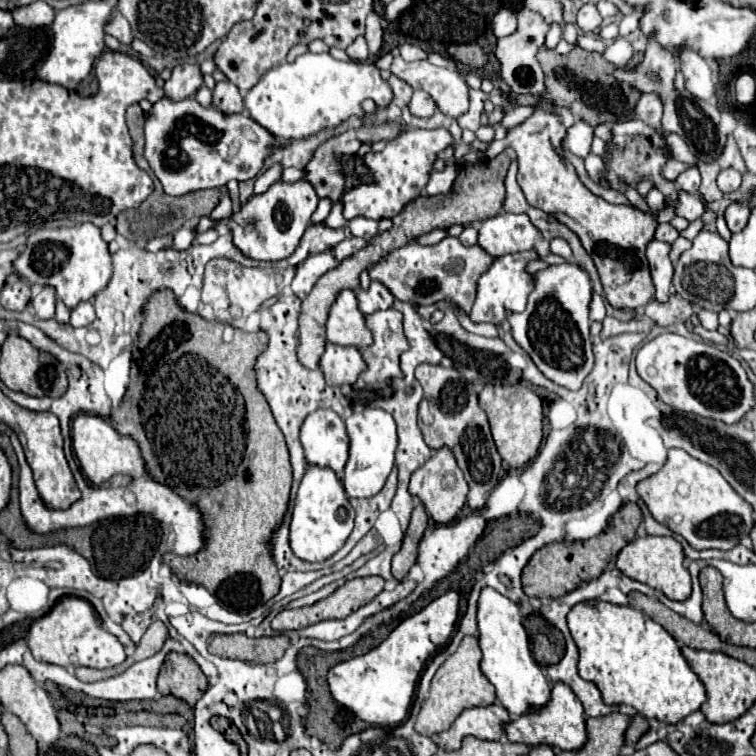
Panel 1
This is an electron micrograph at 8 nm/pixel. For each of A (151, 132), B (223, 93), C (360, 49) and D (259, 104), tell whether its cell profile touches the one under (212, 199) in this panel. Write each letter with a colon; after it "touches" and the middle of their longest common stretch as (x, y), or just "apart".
A: touches (184, 193)
B: apart
C: apart
D: apart

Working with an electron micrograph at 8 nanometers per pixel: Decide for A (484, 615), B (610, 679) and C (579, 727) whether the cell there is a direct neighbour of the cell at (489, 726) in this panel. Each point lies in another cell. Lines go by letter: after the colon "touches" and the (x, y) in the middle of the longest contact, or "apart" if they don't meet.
A: touches (505, 708)
B: apart
C: touches (503, 727)

